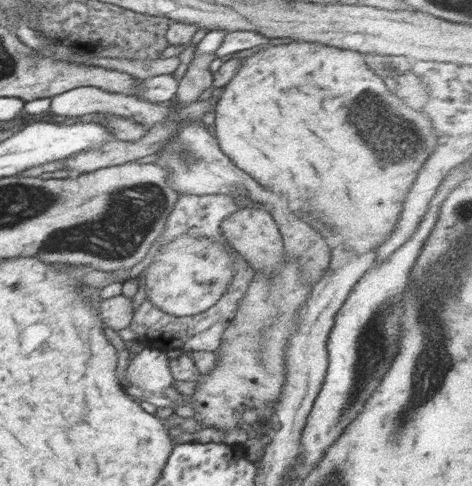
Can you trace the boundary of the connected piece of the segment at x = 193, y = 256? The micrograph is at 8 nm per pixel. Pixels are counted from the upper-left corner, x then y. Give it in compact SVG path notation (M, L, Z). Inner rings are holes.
M182 234L160 248L154 262L146 269L147 298L159 310L175 317L189 317L206 312L226 292L234 268L229 243L194 240L192 234Z

